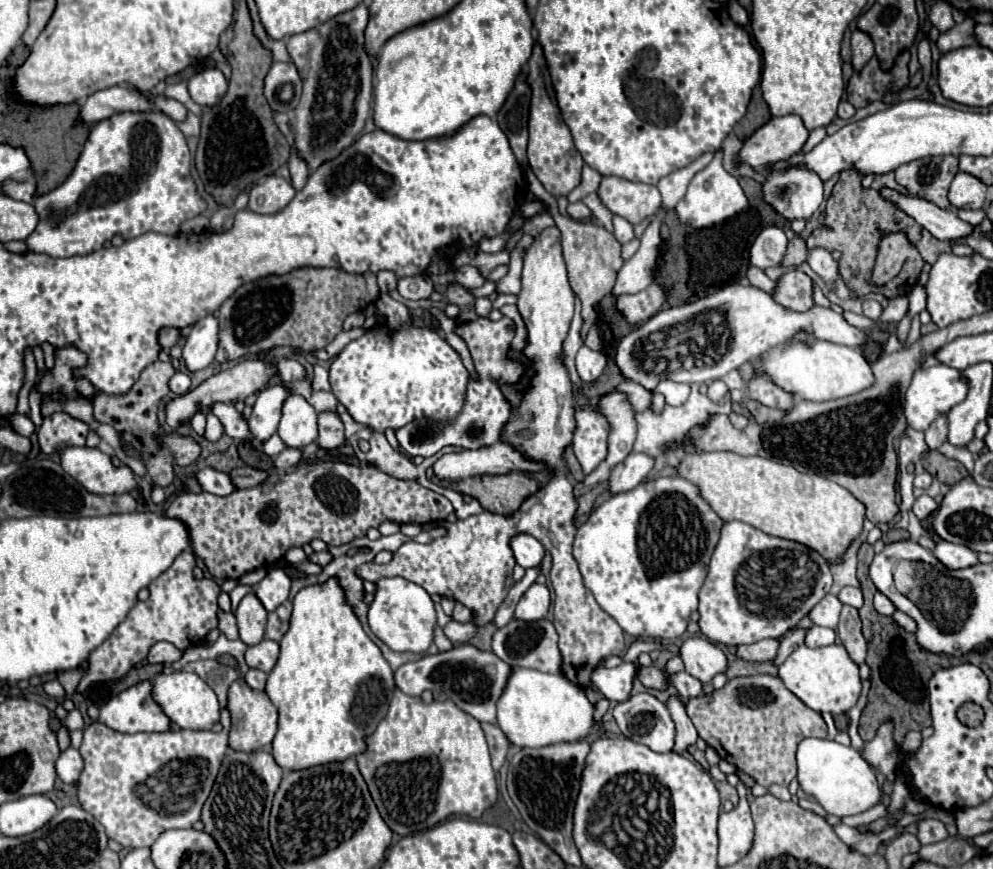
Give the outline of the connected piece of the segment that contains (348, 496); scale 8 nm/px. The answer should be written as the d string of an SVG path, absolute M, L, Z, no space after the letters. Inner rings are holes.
M335 460L303 464L297 470L283 474L271 472L259 486L233 490L233 494L227 496L215 496L209 492L185 492L179 494L167 508L169 518L177 518L187 526L193 554L205 562L211 576L221 580L241 578L245 572L269 566L275 560L281 560L289 548L305 546L315 538L321 538L329 546L343 546L353 542L353 538L365 536L369 528L377 528L383 520L391 520L397 524L429 524L435 520L445 520L451 512L451 502L445 496L427 490L413 480L397 480L371 466L359 468Z

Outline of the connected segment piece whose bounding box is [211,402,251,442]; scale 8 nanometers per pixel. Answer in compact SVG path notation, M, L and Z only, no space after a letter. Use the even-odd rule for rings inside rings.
M217 402L211 406L211 412L221 421L225 434L234 441L240 442L250 438L249 426L247 420L237 411L233 404Z

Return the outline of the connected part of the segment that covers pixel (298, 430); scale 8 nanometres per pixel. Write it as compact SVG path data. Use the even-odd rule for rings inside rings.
M291 392L285 398L277 434L291 448L303 448L317 440L317 412L303 396Z

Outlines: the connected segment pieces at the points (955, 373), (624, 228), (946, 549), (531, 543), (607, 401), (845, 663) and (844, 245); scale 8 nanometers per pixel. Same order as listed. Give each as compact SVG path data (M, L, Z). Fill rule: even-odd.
M937 364L931 368L921 368L915 372L913 382L907 390L907 398L905 398L905 416L907 416L907 424L915 430L927 430L929 424L943 412L949 412L955 404L965 400L969 386L965 386L965 378L961 378L961 370L945 366L945 364Z
M613 214L613 234L621 244L625 244L625 242L633 240L633 226L625 218Z
M937 542L937 546L933 548L933 554L937 556L937 560L941 560L949 570L959 570L959 568L969 568L975 566L977 560L977 552L969 550L967 546L961 544L953 544L953 542Z
M519 534L511 540L511 548L513 548L513 554L515 554L515 560L519 566L523 566L525 570L527 568L535 568L543 562L543 556L545 556L545 548L539 540L535 540L533 536L529 534Z
M613 390L613 392L603 394L599 398L597 410L609 422L609 438L607 438L609 452L607 452L607 458L589 476L585 476L583 482L575 484L575 496L587 494L589 486L593 482L595 482L595 486L605 482L609 478L613 466L617 466L619 462L623 462L631 454L633 442L637 438L635 412L633 412L633 406L629 406L629 400L627 400L625 392Z
M831 644L831 646L823 646L823 648L799 646L779 666L779 678L801 702L805 702L815 712L843 714L857 704L857 698L861 692L859 668L849 658L847 650L839 644Z
M845 170L845 172L841 172L839 182L835 184L831 198L827 200L825 222L819 226L819 230L815 230L809 236L807 248L809 250L813 250L813 248L839 250L843 254L841 260L839 260L839 272L841 272L845 284L851 290L855 290L857 296L865 296L869 292L877 292L877 294L883 294L887 298L907 296L915 288L917 278L921 274L921 268L923 268L923 258L921 256L913 262L905 262L903 270L883 286L873 284L871 272L873 272L873 266L875 266L879 242L885 234L903 232L903 234L907 234L909 242L915 244L915 242L921 240L921 230L923 228L913 218L909 218L901 208L893 206L893 202L881 198L881 194L877 190L871 190L871 188L863 190L861 188L861 176L855 170ZM907 264L911 264L911 266L907 268Z

